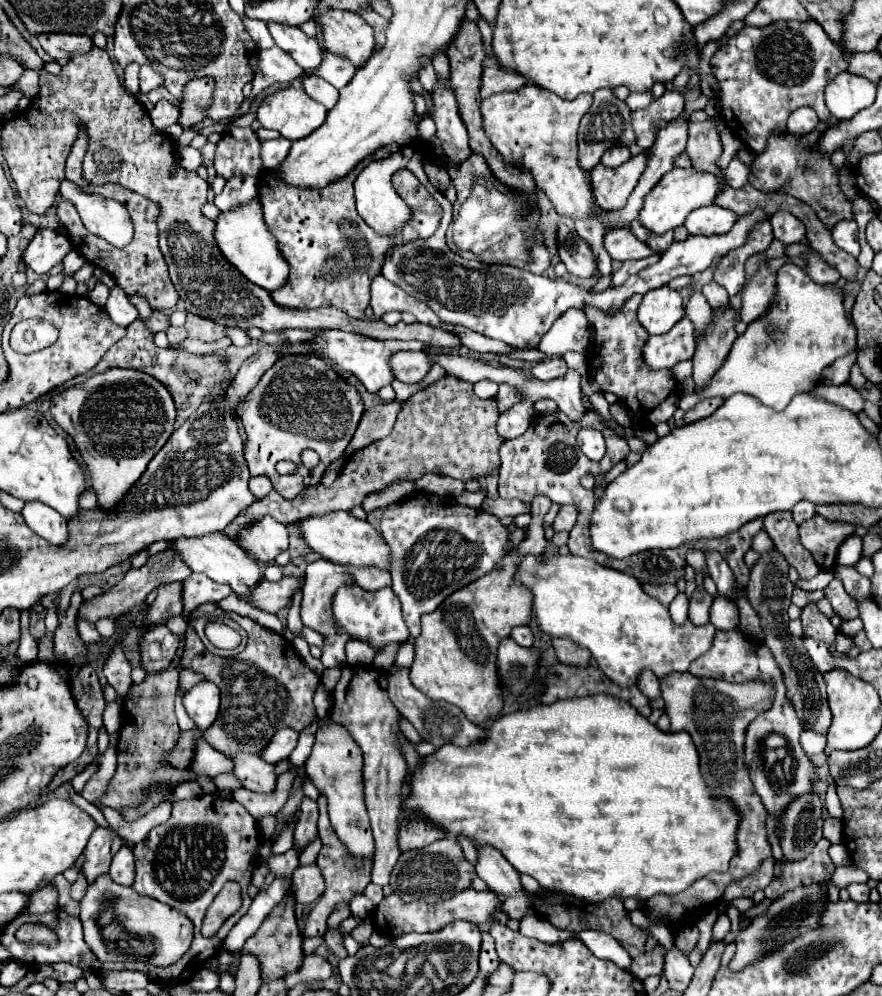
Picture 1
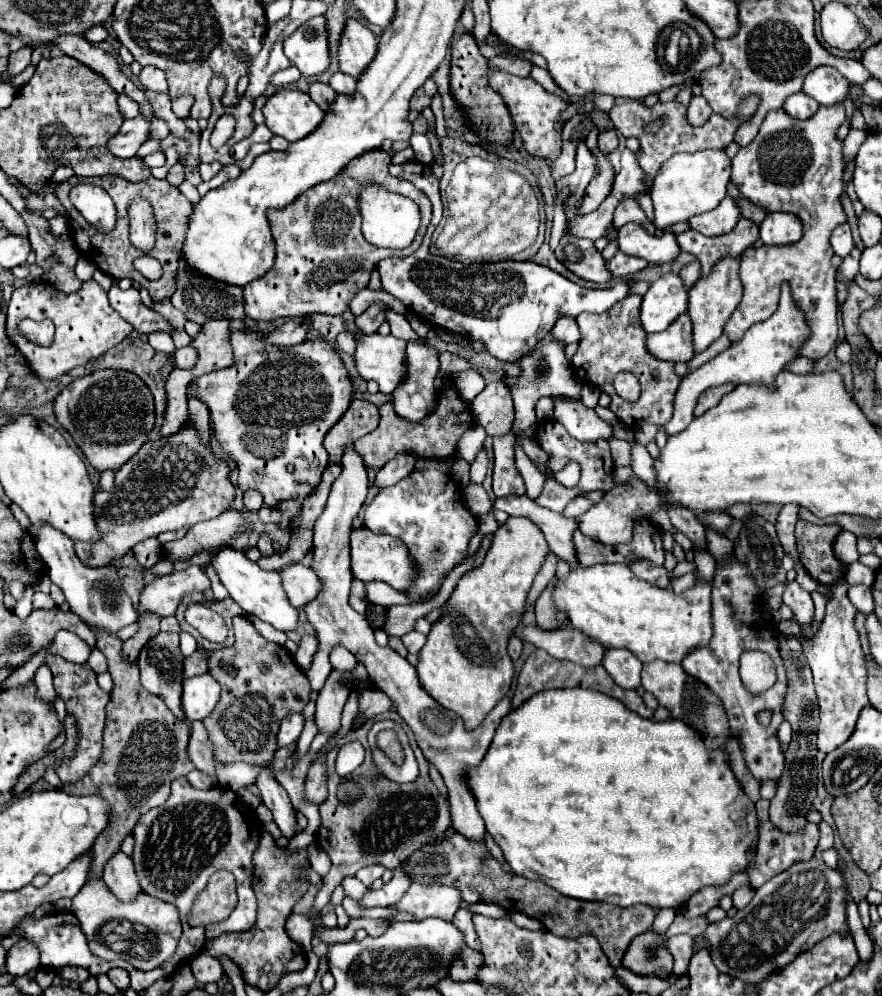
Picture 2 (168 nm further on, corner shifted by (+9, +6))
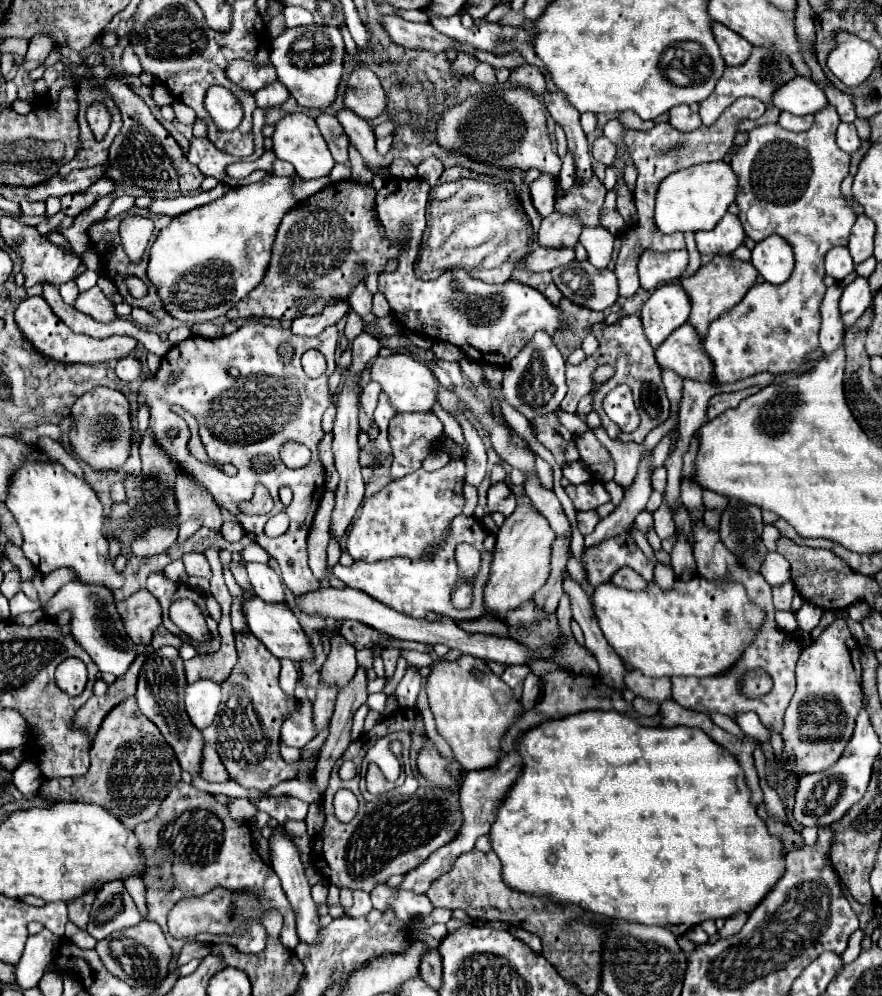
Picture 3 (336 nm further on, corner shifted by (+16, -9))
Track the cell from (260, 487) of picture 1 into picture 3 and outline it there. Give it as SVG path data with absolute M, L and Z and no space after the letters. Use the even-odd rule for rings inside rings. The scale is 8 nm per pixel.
M226 520L226 522L222 524L222 536L224 536L228 542L238 542L238 540L242 540L244 534L246 534L244 528L240 528L240 524L236 524L236 520Z

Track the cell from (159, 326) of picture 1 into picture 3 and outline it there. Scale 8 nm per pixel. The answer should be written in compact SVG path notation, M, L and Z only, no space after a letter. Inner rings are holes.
M98 286L86 290L86 292L80 292L76 304L74 304L80 312L84 314L90 314L94 320L98 322L104 322L104 324L110 324L112 320L118 318L116 310L114 310L114 304L102 294L102 290Z

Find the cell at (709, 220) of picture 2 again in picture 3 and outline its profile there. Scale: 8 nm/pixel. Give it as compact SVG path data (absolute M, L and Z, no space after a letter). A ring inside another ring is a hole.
M726 214L720 224L712 230L700 230L696 232L696 246L702 256L714 256L714 254L730 254L734 248L738 248L744 240L744 230L734 214Z

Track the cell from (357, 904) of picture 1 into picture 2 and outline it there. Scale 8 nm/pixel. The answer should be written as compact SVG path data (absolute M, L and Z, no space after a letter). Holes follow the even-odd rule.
M347 877L343 881L343 889L345 889L345 895L355 899L355 901L359 901L359 897L363 897L365 891L367 891L367 887L357 877Z

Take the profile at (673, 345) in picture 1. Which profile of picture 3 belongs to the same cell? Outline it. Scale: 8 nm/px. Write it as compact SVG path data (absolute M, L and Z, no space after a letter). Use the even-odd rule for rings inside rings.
M688 324L674 330L656 350L656 362L660 368L668 368L682 378L708 382L714 378L712 360L704 352L700 336Z

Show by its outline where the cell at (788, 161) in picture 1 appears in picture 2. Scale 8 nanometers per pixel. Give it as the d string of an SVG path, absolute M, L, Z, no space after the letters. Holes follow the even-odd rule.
M845 103L821 107L813 117L801 121L789 117L783 109L767 113L755 141L741 147L733 157L731 181L741 195L761 207L765 213L793 213L803 223L803 237L787 249L771 249L767 245L759 249L747 249L741 255L741 281L743 299L737 311L727 319L723 333L731 343L737 343L743 333L765 319L769 319L779 305L781 285L791 285L795 305L803 311L811 335L799 349L799 357L821 359L837 345L837 301L835 301L835 267L831 265L833 249L829 237L833 229L847 223L847 215L841 205L845 155L843 141L837 139L837 129L845 121Z

